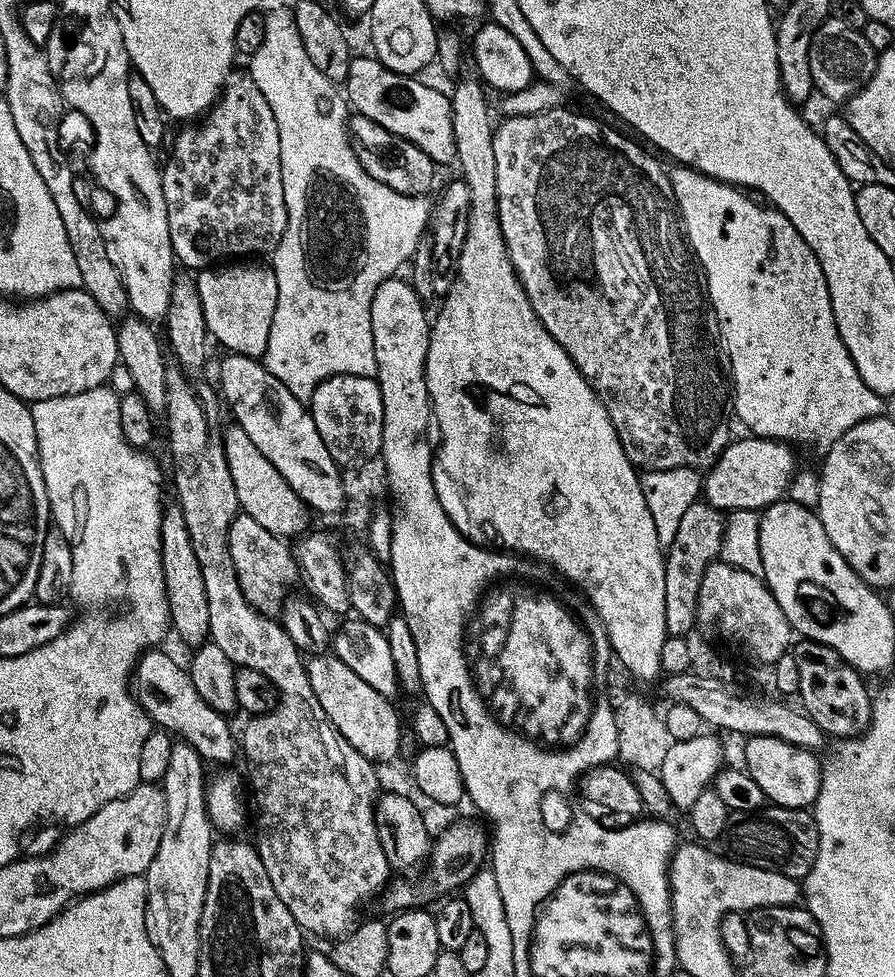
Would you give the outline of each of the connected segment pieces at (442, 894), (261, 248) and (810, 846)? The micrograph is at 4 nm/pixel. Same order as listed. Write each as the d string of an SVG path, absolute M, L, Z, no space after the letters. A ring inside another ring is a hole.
M458 822L446 829L436 841L430 852L430 865L432 868L424 879L408 880L412 878L393 879L382 896L384 908L388 914L398 914L402 911L420 910L429 907L430 903L441 901L450 895L454 890L465 887L467 883L479 875L479 868L487 861L490 852L490 836L487 829L484 829L472 822Z
M251 78L245 80L233 79L224 89L216 105L203 117L199 126L188 126L184 133L176 136L176 145L171 148L168 165L162 168L164 178L164 197L170 218L170 242L173 246L188 244L188 260L192 264L206 264L202 266L216 266L219 260L236 262L239 256L265 256L271 257L288 229L288 207L286 206L286 186L282 182L282 149L281 137L278 130L278 121L270 108L266 97Z
M765 806L759 812L750 812L733 819L722 837L723 844L727 859L734 860L737 864L749 864L758 870L786 874L786 878L804 882L807 881L808 875L812 873L816 865L820 849L820 826L816 823L816 817L811 811Z

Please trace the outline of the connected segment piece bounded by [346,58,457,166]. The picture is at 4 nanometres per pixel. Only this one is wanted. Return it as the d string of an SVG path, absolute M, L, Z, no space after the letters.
M375 58L353 59L346 81L346 99L355 115L378 123L390 134L405 139L430 156L434 164L457 163L456 134L452 117L453 101L444 92L423 84L416 76L403 76L387 69Z

